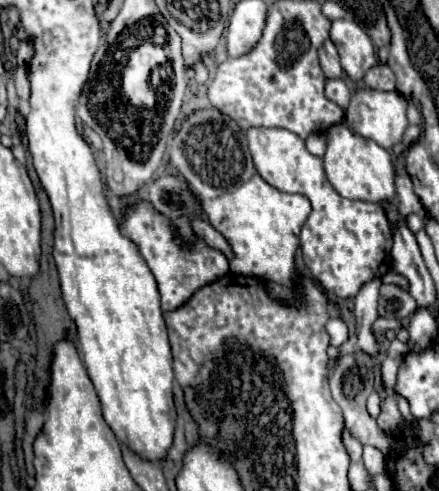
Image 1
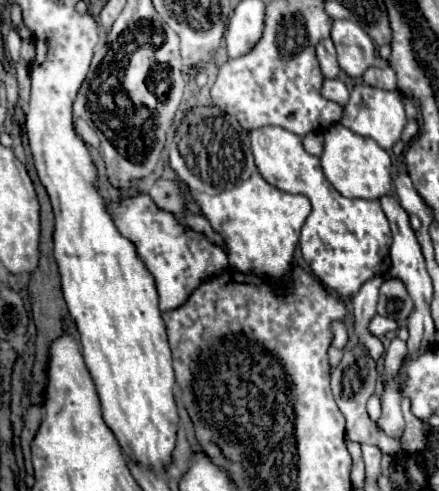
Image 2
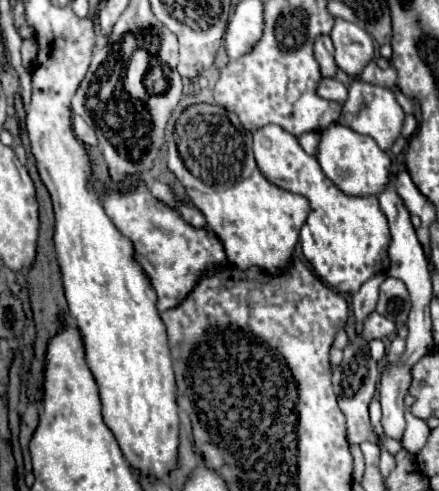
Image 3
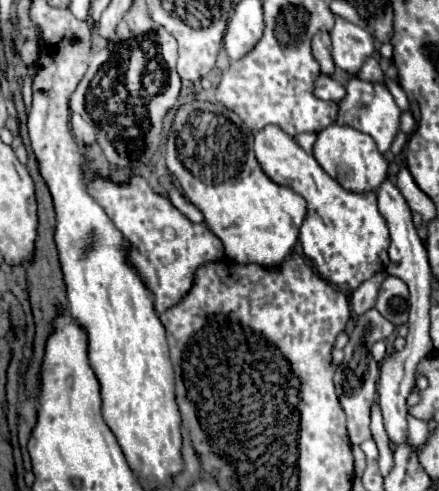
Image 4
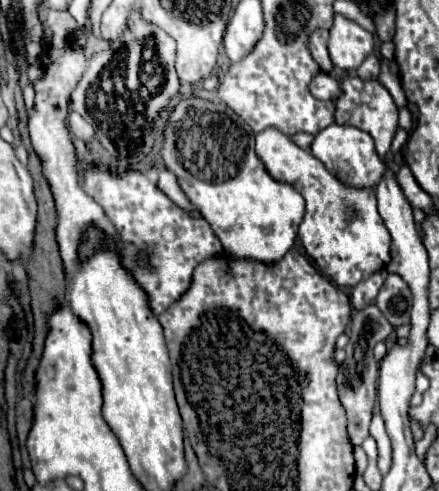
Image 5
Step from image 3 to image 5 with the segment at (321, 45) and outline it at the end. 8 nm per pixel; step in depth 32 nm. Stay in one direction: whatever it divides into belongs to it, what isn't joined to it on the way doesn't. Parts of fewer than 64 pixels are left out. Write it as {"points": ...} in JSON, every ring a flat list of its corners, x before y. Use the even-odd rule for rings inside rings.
{"points":[[317,29,310,34,310,40,308,40,310,54,320,64,320,68,324,72,330,72,332,70,332,62,330,62,330,56,328,56,328,38,328,30]]}

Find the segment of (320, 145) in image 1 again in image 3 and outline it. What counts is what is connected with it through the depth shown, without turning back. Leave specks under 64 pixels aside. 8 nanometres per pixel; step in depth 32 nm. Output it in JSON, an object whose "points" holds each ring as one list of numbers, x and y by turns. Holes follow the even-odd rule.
{"points":[[308,132,308,134,302,134,299,136,299,143,302,148,309,154,316,154,316,140,320,140,320,133]]}

